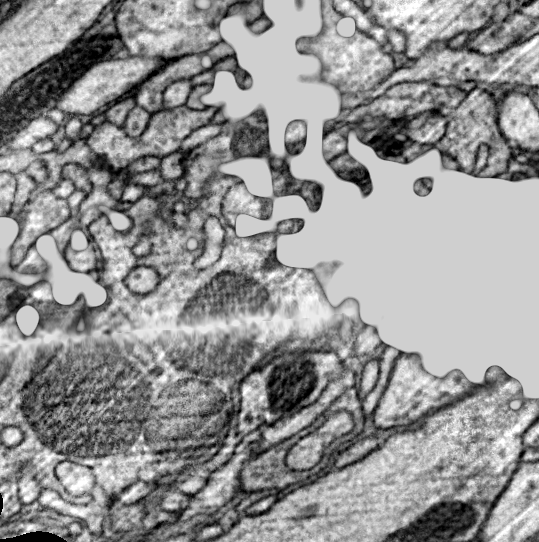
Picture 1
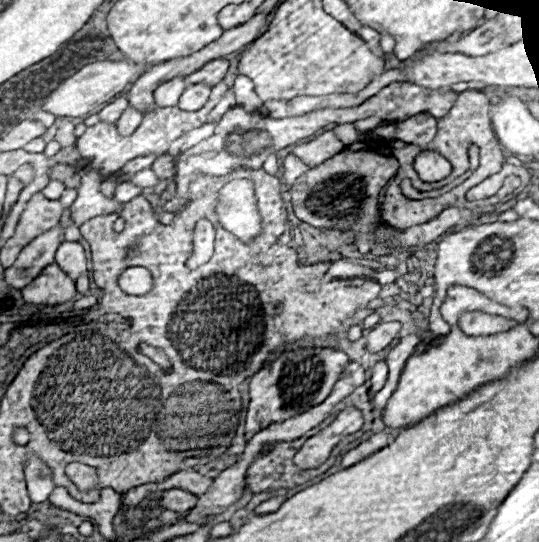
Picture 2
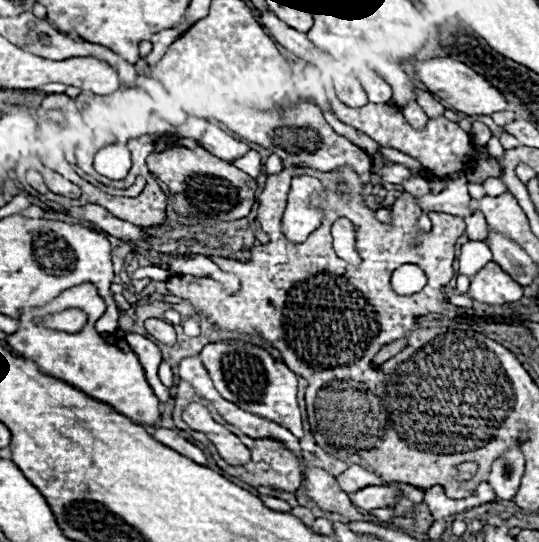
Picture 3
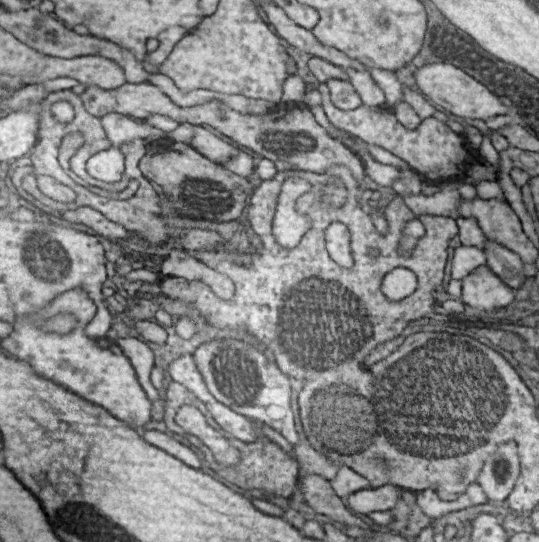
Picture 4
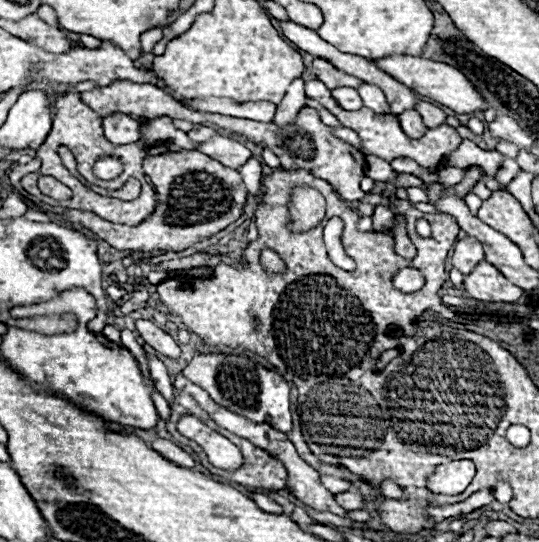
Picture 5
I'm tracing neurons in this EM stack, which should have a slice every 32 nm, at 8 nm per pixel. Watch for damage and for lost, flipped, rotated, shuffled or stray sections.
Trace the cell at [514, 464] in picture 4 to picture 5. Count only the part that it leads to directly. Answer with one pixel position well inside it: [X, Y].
[503, 492]

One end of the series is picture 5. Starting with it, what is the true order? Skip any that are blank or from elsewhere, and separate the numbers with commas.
5, 1, 2, 3, 4

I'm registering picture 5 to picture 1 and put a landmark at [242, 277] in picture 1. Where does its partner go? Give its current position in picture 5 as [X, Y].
[305, 277]

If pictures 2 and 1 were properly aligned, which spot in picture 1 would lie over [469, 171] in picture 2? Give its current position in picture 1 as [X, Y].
[478, 170]

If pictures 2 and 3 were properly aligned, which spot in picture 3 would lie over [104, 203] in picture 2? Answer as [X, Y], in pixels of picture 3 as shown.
[441, 200]

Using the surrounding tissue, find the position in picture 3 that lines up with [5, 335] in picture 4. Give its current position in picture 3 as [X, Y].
[12, 332]

